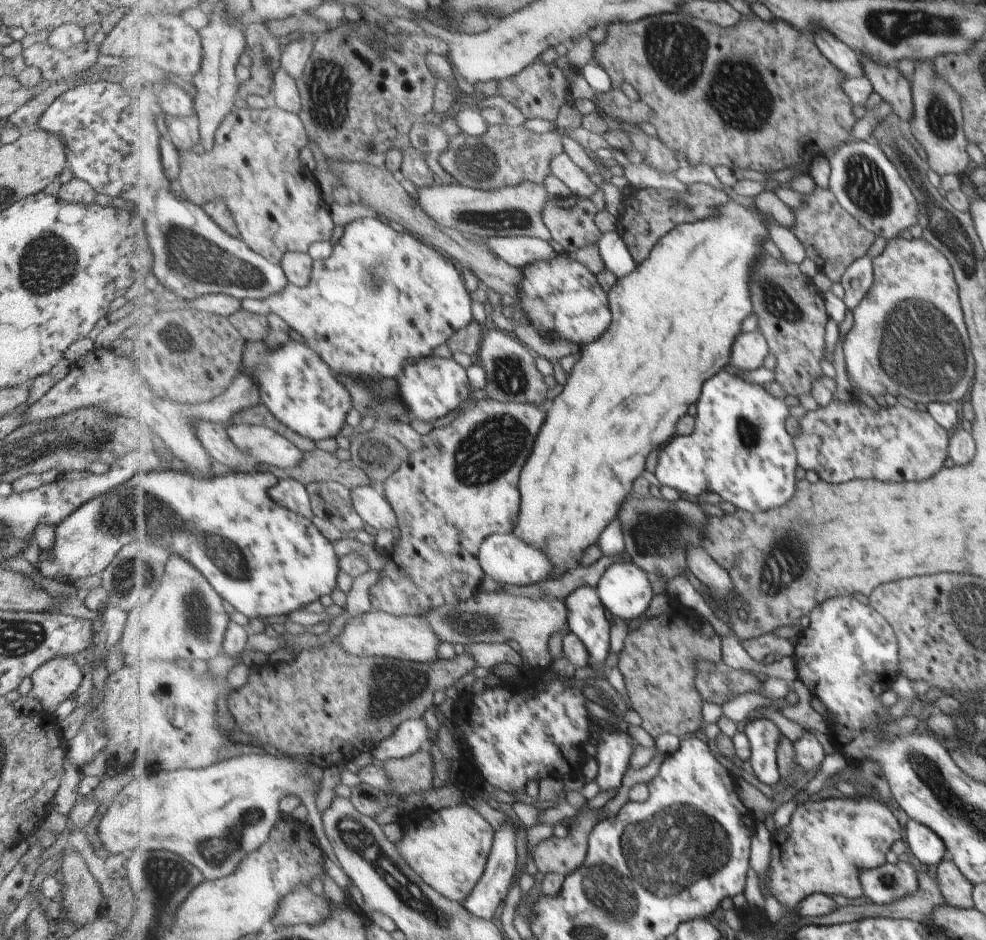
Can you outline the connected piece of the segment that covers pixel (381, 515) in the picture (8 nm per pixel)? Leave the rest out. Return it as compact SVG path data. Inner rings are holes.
M363 486L353 491L357 511L366 523L378 530L400 528L399 516L391 502L386 501L385 492L377 486Z

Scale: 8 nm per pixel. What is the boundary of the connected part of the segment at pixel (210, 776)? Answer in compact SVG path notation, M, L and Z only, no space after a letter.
M241 749L240 751L233 751L231 754L225 755L224 758L215 765L203 769L185 768L168 772L160 770L158 772L151 773L148 778L134 778L134 780L132 780L128 785L123 786L123 789L116 794L115 800L112 801L110 805L107 805L107 813L104 813L103 817L100 818L99 829L97 832L100 837L100 846L103 846L104 850L106 850L108 854L122 858L134 854L136 851L144 851L145 853L148 851L174 851L182 856L185 856L195 865L200 866L203 869L208 881L225 879L226 877L230 877L231 874L234 874L240 866L244 864L245 859L250 857L252 853L258 852L260 849L264 848L268 842L270 842L273 837L274 830L278 825L278 819L283 816L280 811L280 802L282 802L282 798L290 792L300 798L301 803L306 806L308 810L306 824L314 830L316 839L318 840L318 843L320 843L320 846L322 846L322 850L324 850L326 857L330 858L330 856L332 856L332 858L334 858L334 862L338 862L341 866L341 863L335 854L335 850L333 849L332 842L326 834L322 814L317 810L318 798L315 796L319 791L319 784L320 782L313 780L310 776L308 776L308 774L306 774L306 766L304 766L304 764L300 764L300 762L296 762L296 760L293 762L292 760L286 758L276 758L274 755L269 755L266 752L255 749Z

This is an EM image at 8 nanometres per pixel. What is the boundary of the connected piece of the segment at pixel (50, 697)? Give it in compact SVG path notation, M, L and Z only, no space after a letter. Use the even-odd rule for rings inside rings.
M58 657L39 666L31 674L30 695L42 703L43 712L52 714L80 686L83 674L81 659Z

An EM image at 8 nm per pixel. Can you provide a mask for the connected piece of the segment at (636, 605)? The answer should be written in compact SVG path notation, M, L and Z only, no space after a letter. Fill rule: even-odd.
M634 562L611 566L597 587L613 617L626 621L642 618L654 600L649 573Z

